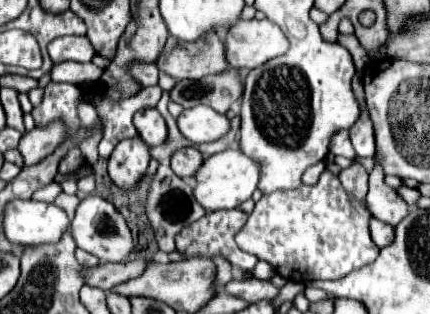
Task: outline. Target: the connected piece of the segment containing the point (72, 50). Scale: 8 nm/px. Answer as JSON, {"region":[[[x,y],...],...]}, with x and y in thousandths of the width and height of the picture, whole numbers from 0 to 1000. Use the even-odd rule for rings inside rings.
{"region":[[[144,118],[144,124],[126,124],[112,143],[112,169],[121,182],[126,201],[144,201],[144,194],[186,194],[186,201],[205,201],[214,175],[223,175],[223,162],[214,156],[209,131],[200,124],[200,150],[195,169],[186,169],[186,131],[167,124],[167,118]],[[177,131],[177,137],[167,137]]]}

